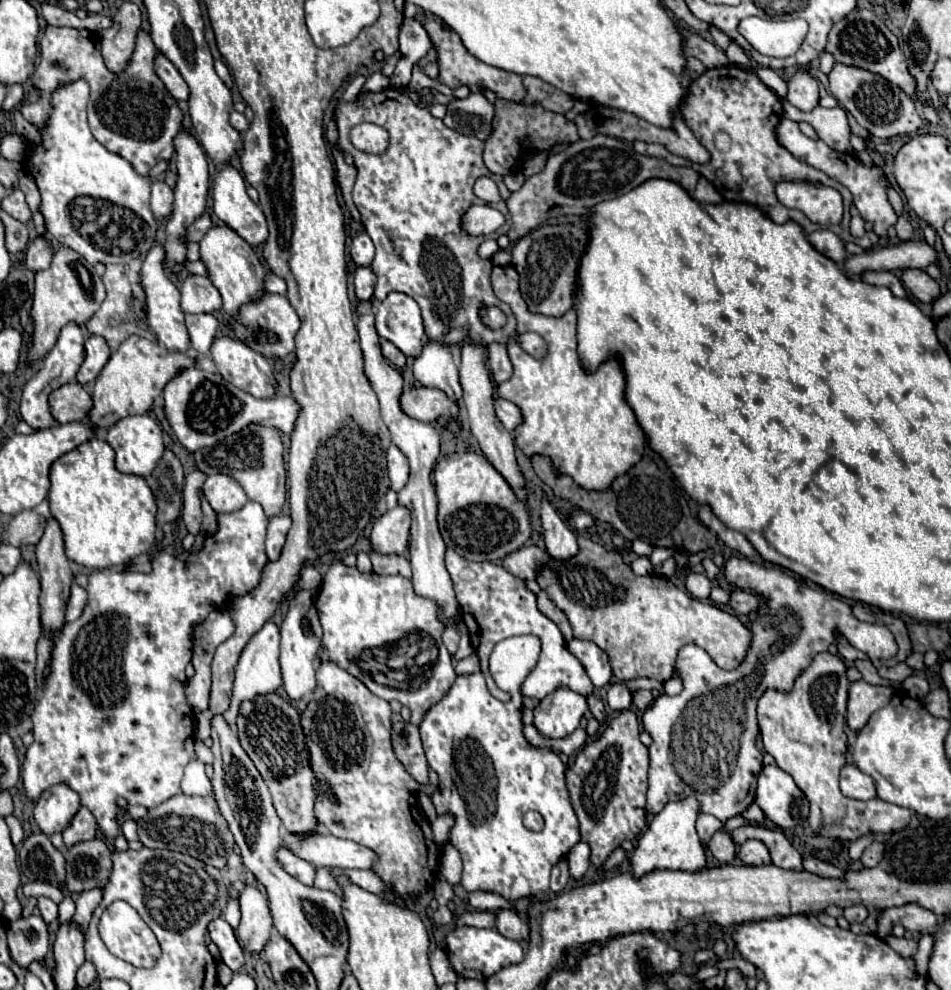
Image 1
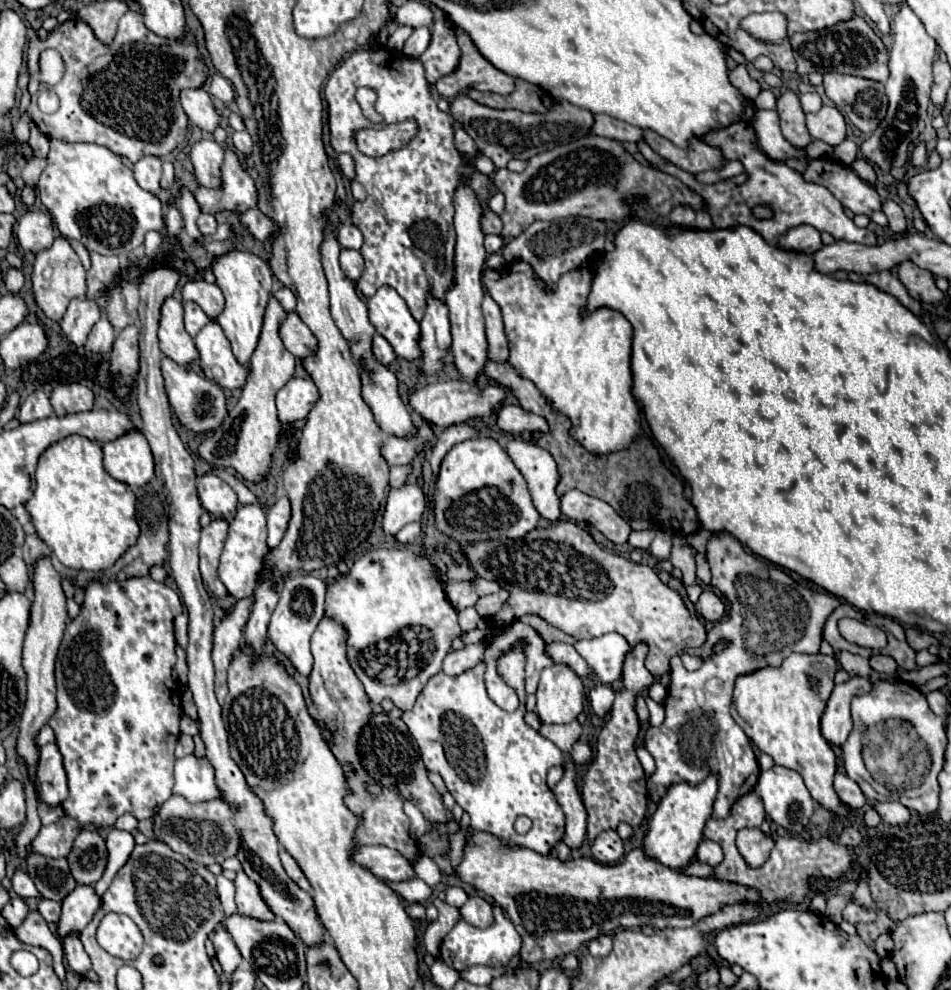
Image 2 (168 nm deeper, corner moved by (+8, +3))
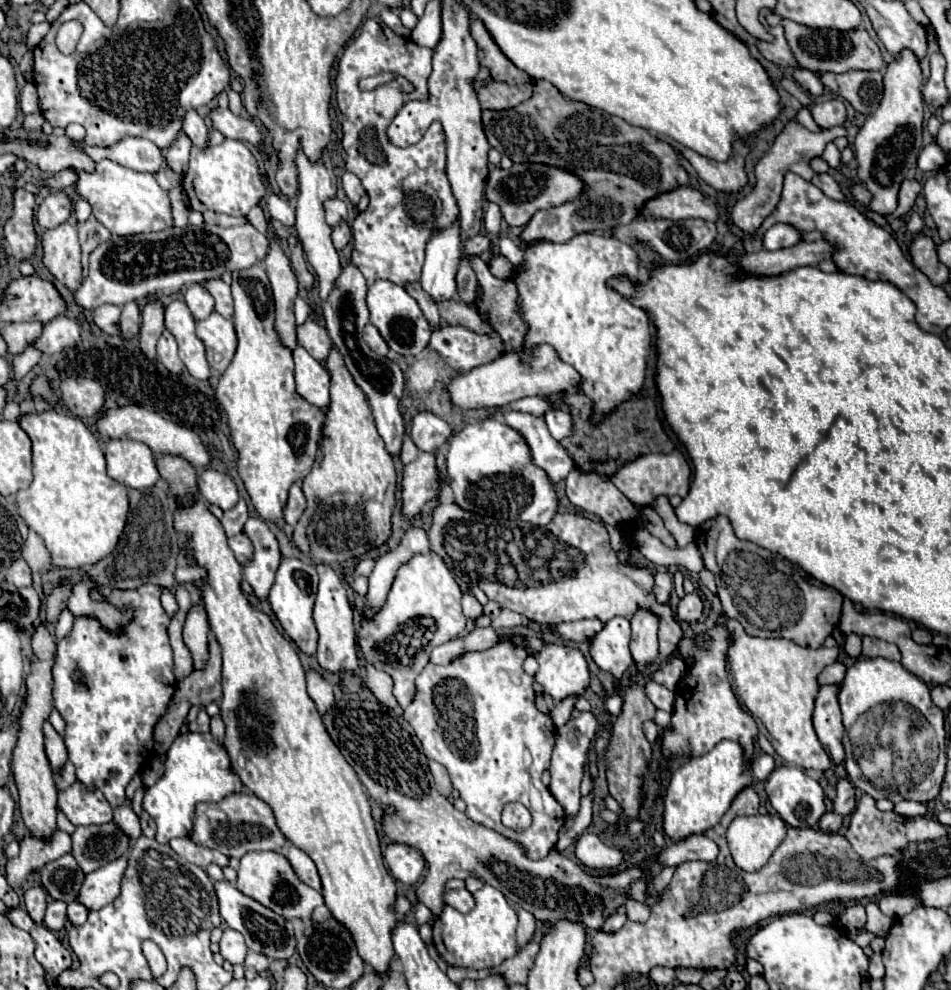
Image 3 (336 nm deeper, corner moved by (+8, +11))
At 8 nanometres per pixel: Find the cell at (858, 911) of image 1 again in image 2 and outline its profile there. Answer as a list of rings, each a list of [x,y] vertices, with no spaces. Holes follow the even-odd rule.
[[[850,902],[846,908],[844,908],[844,920],[850,922],[850,924],[858,924],[858,922],[868,922],[868,910],[864,910],[862,906]]]

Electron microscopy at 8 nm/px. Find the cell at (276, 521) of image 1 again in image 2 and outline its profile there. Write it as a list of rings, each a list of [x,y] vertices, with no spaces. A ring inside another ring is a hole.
[[[282,496],[276,500],[276,504],[268,510],[268,546],[276,548],[286,534],[290,522],[290,500],[288,496]]]

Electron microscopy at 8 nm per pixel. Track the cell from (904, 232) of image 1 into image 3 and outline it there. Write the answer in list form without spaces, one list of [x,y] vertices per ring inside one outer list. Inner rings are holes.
[[[904,180],[902,186],[900,186],[900,192],[898,192],[898,208],[896,208],[892,214],[888,214],[886,220],[890,222],[890,220],[894,220],[894,218],[904,216],[904,214],[914,206],[914,200],[916,200],[920,188],[922,188],[922,186],[920,186],[916,180]]]

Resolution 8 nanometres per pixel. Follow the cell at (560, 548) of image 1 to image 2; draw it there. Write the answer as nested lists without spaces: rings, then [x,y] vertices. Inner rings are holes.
[[[512,434],[506,444],[516,468],[528,482],[532,500],[542,518],[556,522],[560,518],[560,498],[556,496],[556,486],[560,482],[558,464],[552,454],[534,442],[524,440],[520,434]]]

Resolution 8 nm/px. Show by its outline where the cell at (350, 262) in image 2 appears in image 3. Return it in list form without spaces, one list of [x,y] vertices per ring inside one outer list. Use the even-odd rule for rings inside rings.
[[[348,224],[336,226],[336,228],[332,230],[332,242],[334,242],[334,246],[336,246],[338,252],[342,252],[342,250],[350,244],[350,240],[352,240],[352,230],[350,230]]]

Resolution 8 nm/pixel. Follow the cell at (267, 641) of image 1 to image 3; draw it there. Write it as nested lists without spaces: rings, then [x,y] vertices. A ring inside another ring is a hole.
[[[248,518],[244,532],[248,538],[252,538],[254,544],[254,558],[252,564],[244,568],[244,580],[252,586],[258,600],[266,600],[274,586],[274,576],[282,560],[278,542],[266,522],[260,518]]]

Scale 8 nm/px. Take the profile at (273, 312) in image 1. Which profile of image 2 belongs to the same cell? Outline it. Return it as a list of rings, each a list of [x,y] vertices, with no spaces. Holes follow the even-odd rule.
[[[290,312],[286,320],[280,326],[280,338],[284,346],[296,356],[296,358],[308,358],[316,352],[316,336],[310,332],[310,328],[300,320],[296,312]]]

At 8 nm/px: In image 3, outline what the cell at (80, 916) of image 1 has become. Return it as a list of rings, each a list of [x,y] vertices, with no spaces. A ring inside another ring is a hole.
[[[124,802],[120,810],[114,810],[114,824],[122,830],[124,836],[128,836],[132,842],[142,834],[140,832],[140,822],[138,816],[132,812],[130,802]]]

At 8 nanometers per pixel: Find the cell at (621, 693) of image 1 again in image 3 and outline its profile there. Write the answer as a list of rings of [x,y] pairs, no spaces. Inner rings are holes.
[[[582,712],[580,718],[566,722],[558,734],[556,734],[556,746],[554,746],[554,754],[552,754],[552,764],[550,764],[550,792],[552,796],[562,804],[566,816],[576,816],[580,810],[580,780],[582,780],[582,772],[584,772],[584,760],[588,754],[590,744],[596,738],[596,730],[598,730],[598,720],[592,712]]]

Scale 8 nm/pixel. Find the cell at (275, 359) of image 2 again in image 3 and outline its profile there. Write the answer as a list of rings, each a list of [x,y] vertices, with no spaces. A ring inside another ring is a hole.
[[[272,244],[270,252],[264,260],[264,268],[272,282],[274,306],[276,306],[276,322],[274,330],[282,346],[294,350],[296,348],[296,322],[294,322],[294,298],[298,294],[298,282],[290,268],[290,260],[284,254],[280,244]]]

